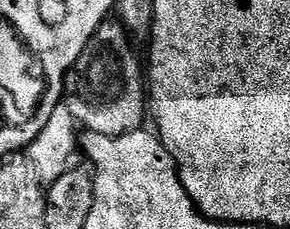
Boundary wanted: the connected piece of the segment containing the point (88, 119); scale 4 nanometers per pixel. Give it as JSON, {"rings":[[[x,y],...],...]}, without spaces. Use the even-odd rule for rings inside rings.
{"rings":[[[119,20],[103,21],[94,31],[90,43],[82,51],[79,59],[72,64],[72,70],[64,78],[63,105],[68,108],[70,115],[74,115],[77,126],[83,127],[89,133],[121,137],[141,128],[146,121],[146,73],[140,70],[140,61],[136,58],[133,38]]]}

